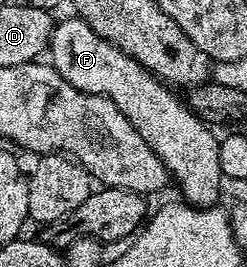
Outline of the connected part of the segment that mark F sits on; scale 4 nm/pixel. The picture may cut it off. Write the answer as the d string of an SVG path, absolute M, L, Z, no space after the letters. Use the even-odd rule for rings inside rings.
M70 16L62 22L56 21L55 31L51 34L51 44L49 47L50 65L69 84L86 94L100 94L103 98L113 100L117 108L133 124L133 128L153 148L153 152L165 164L168 175L179 185L182 201L189 206L213 206L220 200L219 182L221 175L219 173L219 161L217 152L219 151L219 138L216 131L208 123L202 122L196 114L191 111L190 105L178 98L176 91L170 85L164 84L159 78L155 77L150 71L122 51L115 47L109 40L102 39L78 16Z

